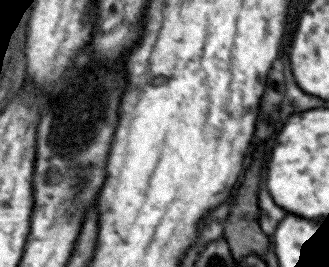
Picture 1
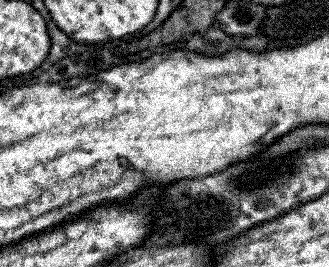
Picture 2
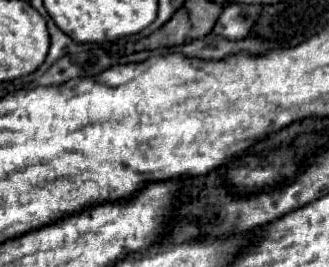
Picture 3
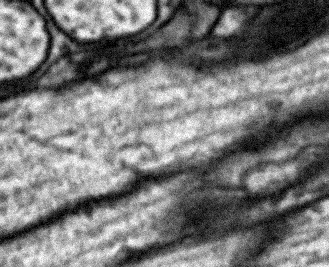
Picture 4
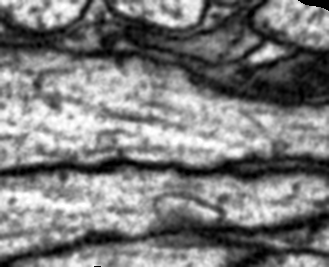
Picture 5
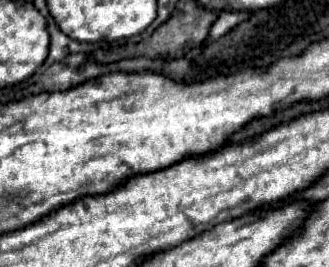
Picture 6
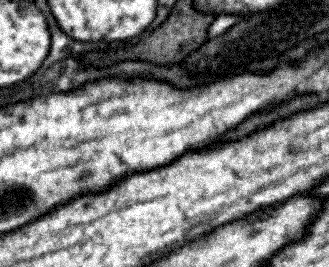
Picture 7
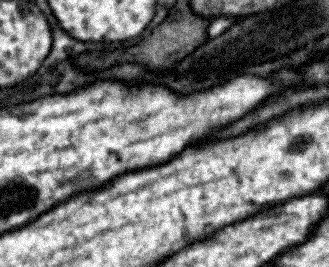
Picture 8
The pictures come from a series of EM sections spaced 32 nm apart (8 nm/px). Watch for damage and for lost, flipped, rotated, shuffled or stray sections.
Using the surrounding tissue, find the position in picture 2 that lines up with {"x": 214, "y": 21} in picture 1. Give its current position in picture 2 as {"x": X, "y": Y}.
{"x": 45, "y": 157}

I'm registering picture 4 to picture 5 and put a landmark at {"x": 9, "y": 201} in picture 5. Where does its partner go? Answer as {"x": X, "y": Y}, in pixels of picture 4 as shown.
{"x": 47, "y": 250}

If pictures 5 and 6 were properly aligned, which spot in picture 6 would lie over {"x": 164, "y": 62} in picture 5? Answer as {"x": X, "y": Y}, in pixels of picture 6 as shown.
{"x": 139, "y": 67}

